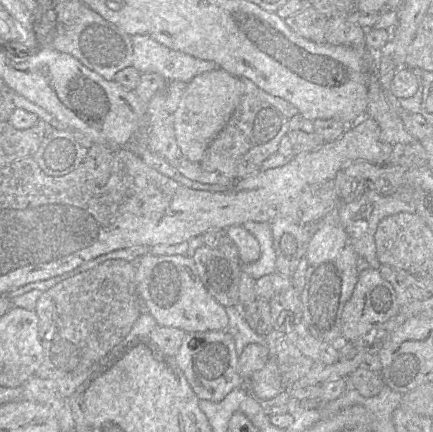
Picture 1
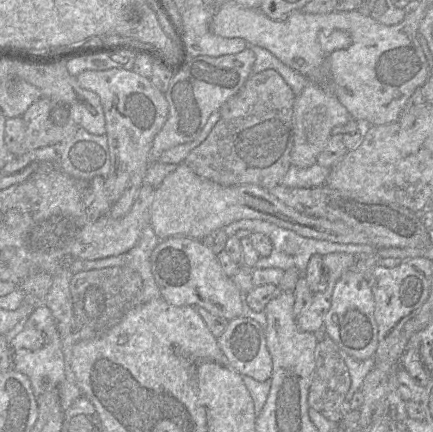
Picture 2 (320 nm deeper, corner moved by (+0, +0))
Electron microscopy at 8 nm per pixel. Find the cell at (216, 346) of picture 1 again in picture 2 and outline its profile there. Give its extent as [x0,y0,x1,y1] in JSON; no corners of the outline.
[217,317,272,381]

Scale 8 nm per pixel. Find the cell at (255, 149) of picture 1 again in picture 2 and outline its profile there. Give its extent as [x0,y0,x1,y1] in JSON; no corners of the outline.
[185,70,297,189]

